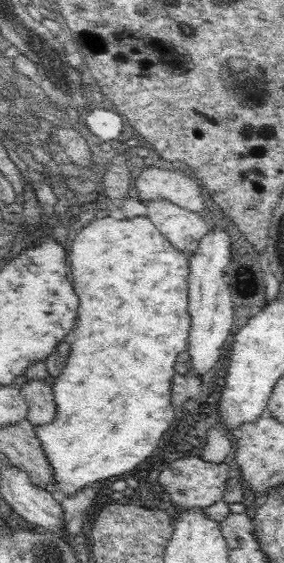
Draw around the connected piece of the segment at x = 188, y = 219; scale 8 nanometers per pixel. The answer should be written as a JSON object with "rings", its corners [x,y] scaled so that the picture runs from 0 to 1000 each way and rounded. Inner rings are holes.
{"rings":[[[592,353],[507,355],[521,387],[549,405],[662,456],[694,444],[697,432],[722,419],[736,396],[704,391],[683,375],[630,368]]]}

